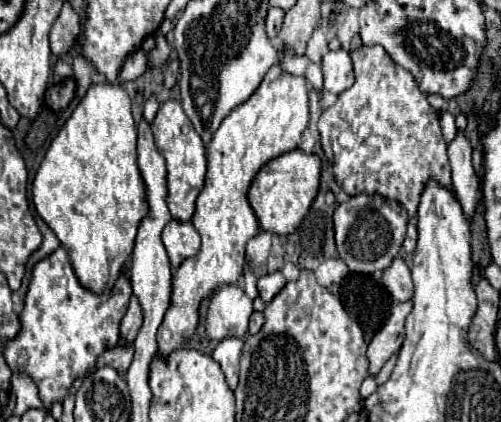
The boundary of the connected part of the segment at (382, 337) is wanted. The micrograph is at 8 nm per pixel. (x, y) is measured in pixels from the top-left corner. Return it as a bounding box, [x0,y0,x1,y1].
[367,303,413,375]

